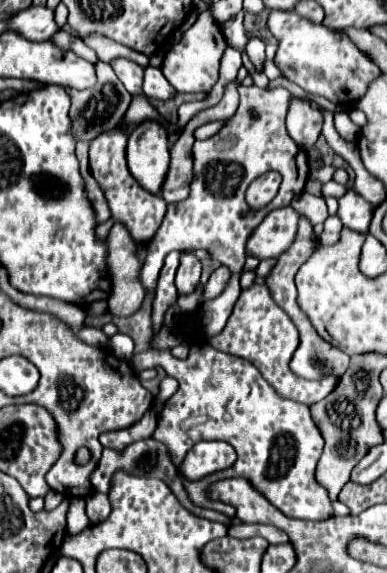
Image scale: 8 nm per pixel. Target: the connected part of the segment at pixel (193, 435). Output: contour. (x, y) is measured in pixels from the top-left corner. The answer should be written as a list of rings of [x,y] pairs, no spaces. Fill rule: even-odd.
[[[194,344],[184,360],[175,358],[169,350],[152,349],[134,354],[130,364],[136,372],[150,369],[151,365],[161,366],[168,376],[176,378],[180,384],[176,394],[166,400],[158,418],[158,428],[152,434],[154,440],[168,448],[172,460],[184,460],[188,450],[200,440],[224,440],[232,444],[238,454],[240,462],[234,462],[230,468],[208,474],[200,480],[188,480],[178,468],[178,476],[188,492],[188,498],[196,506],[234,517],[233,506],[212,501],[204,494],[204,488],[212,484],[214,478],[220,480],[234,476],[246,478],[262,496],[268,498],[270,504],[290,518],[324,520],[332,516],[330,498],[314,480],[314,468],[322,454],[324,440],[310,418],[308,406],[278,396],[252,363],[220,352],[208,344]],[[186,420],[192,422],[188,430],[182,428],[182,422]]]

